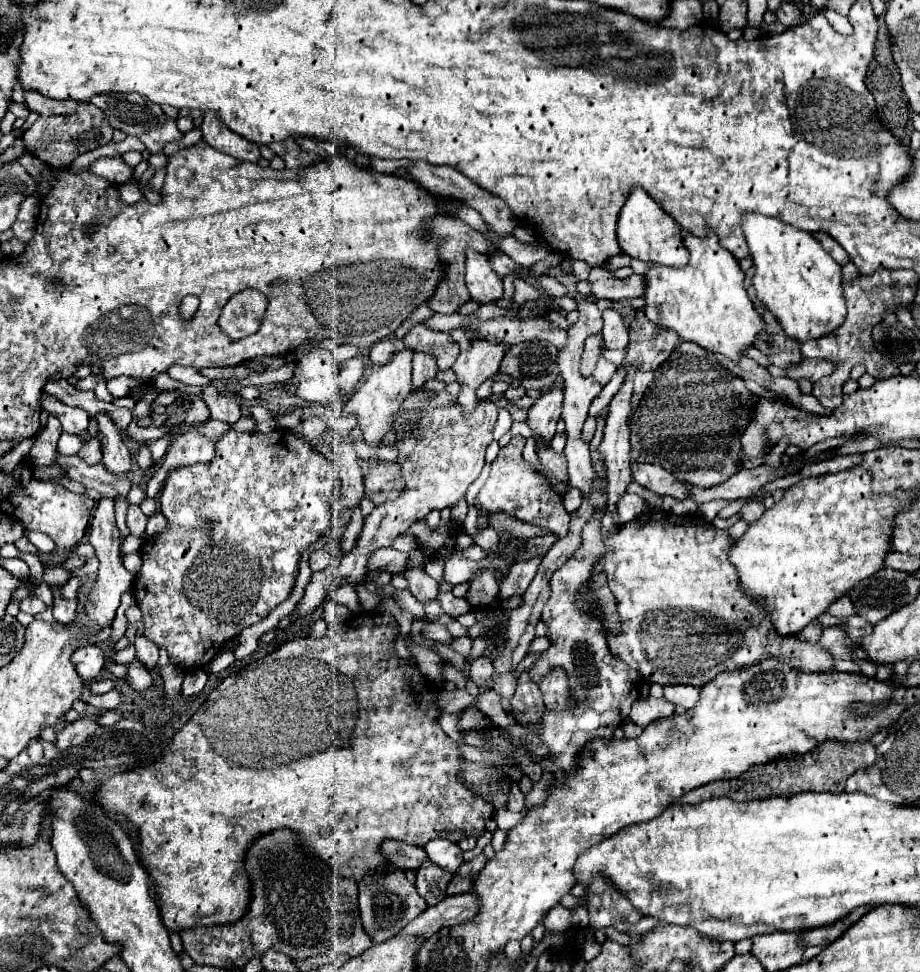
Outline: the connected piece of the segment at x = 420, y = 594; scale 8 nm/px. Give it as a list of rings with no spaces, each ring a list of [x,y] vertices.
[[[410,568],[404,574],[406,574],[406,580],[410,584],[410,592],[422,604],[426,604],[428,600],[434,600],[438,596],[438,582],[432,580],[422,568]]]

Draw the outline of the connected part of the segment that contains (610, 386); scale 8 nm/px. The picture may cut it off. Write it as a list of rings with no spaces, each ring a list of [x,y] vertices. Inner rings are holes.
[[[623,367],[615,372],[609,383],[605,385],[600,394],[592,401],[589,407],[589,415],[596,416],[605,407],[607,407],[613,398],[613,396],[618,392],[620,386],[624,382],[626,377],[626,368]]]

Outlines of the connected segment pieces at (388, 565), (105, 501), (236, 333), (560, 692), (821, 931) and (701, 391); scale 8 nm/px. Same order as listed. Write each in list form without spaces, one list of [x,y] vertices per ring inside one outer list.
[[[392,546],[380,548],[380,550],[376,550],[376,554],[372,554],[372,558],[368,562],[368,570],[380,568],[380,570],[388,570],[388,572],[404,572],[406,560],[408,560],[406,552],[398,552]]]
[[[102,496],[102,500],[98,502],[98,506],[94,510],[94,520],[92,520],[92,526],[90,526],[90,538],[88,540],[96,548],[96,558],[100,560],[100,568],[98,568],[98,580],[96,580],[96,584],[90,592],[90,598],[86,602],[86,614],[92,622],[106,628],[114,620],[116,608],[120,606],[122,592],[126,592],[134,582],[134,574],[130,574],[122,564],[120,530],[118,530],[116,520],[114,520],[114,500],[112,498]]]
[[[242,290],[226,302],[218,318],[218,326],[230,336],[230,340],[242,340],[260,330],[266,304],[268,300],[262,292]]]
[[[554,670],[552,674],[544,676],[544,680],[540,682],[540,690],[544,694],[544,704],[550,710],[562,710],[564,706],[572,704],[566,674],[562,670]]]
[[[848,916],[846,920],[840,920],[832,926],[824,926],[824,928],[816,928],[816,930],[806,930],[804,934],[800,934],[800,944],[802,946],[828,946],[834,940],[838,940],[854,922],[852,916]]]
[[[680,342],[668,360],[654,372],[654,382],[646,388],[636,412],[630,420],[630,444],[638,462],[650,462],[650,456],[664,452],[664,468],[670,470],[676,480],[708,488],[724,482],[724,478],[736,474],[740,466],[740,432],[750,422],[754,394],[746,390],[744,380],[722,368],[716,358],[694,342]]]

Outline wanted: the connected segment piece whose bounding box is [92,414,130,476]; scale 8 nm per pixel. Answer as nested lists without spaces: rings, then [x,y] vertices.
[[[96,414],[92,420],[98,424],[98,440],[104,450],[104,466],[118,476],[124,476],[130,470],[130,452],[122,440],[120,428],[112,422],[108,414]]]

